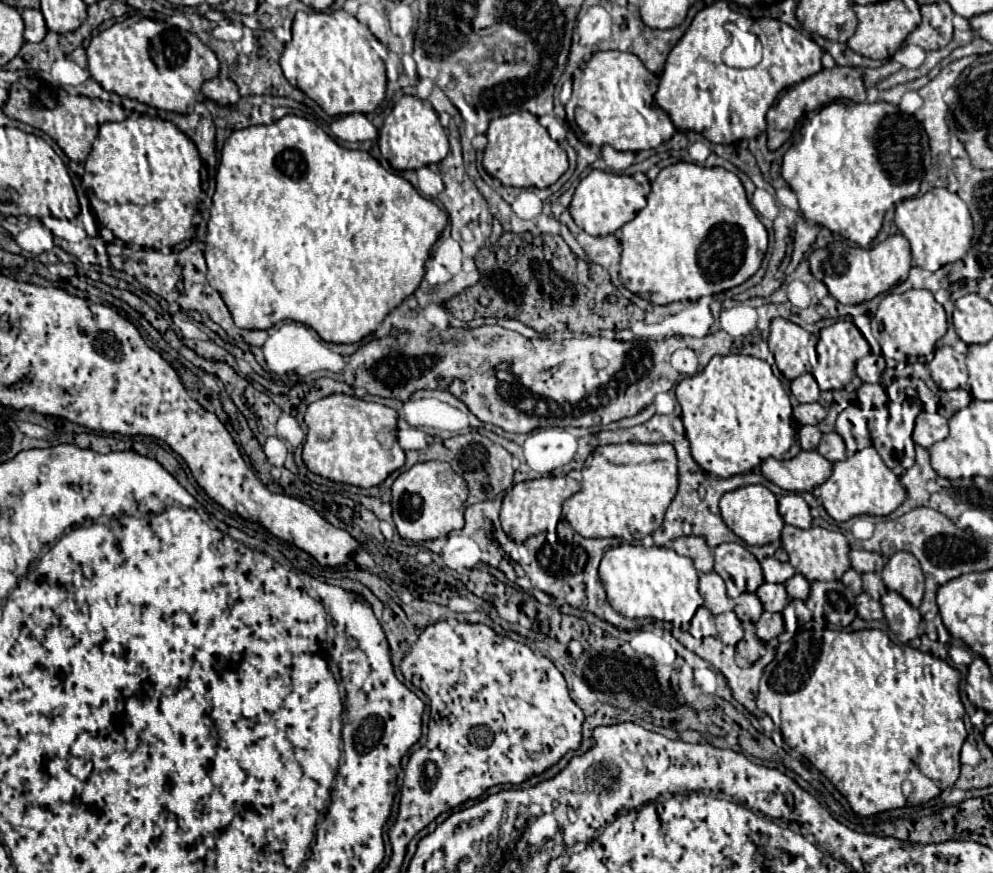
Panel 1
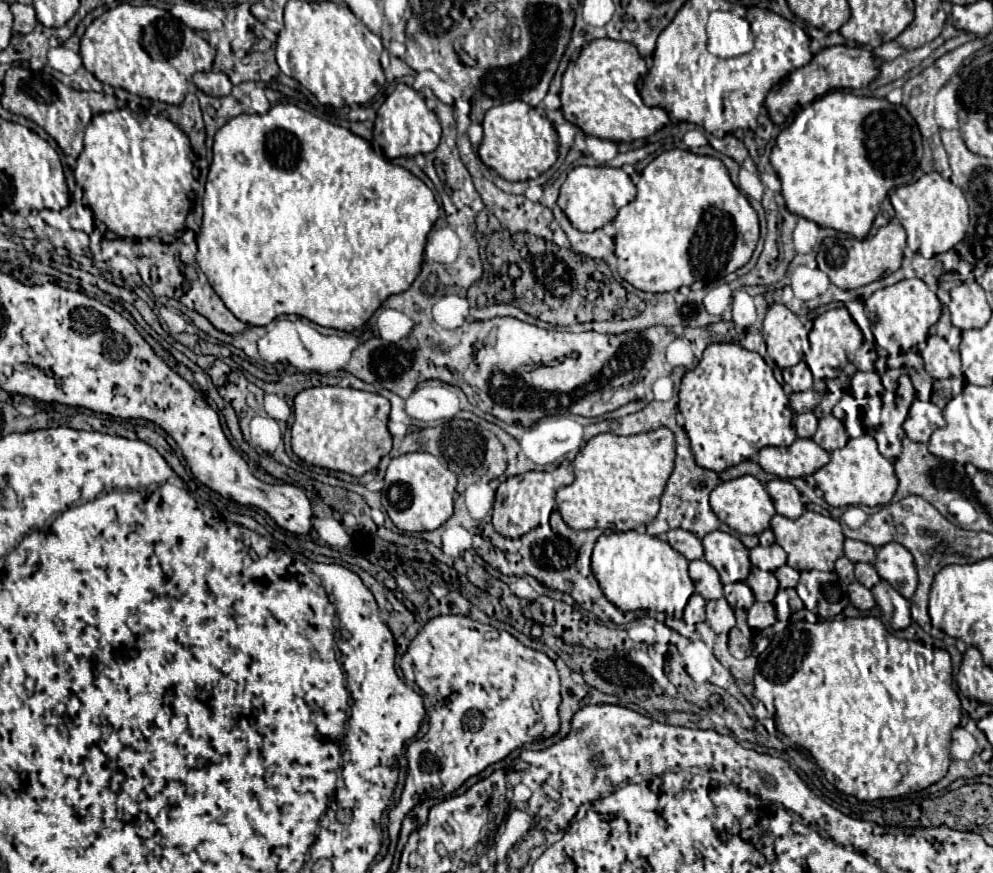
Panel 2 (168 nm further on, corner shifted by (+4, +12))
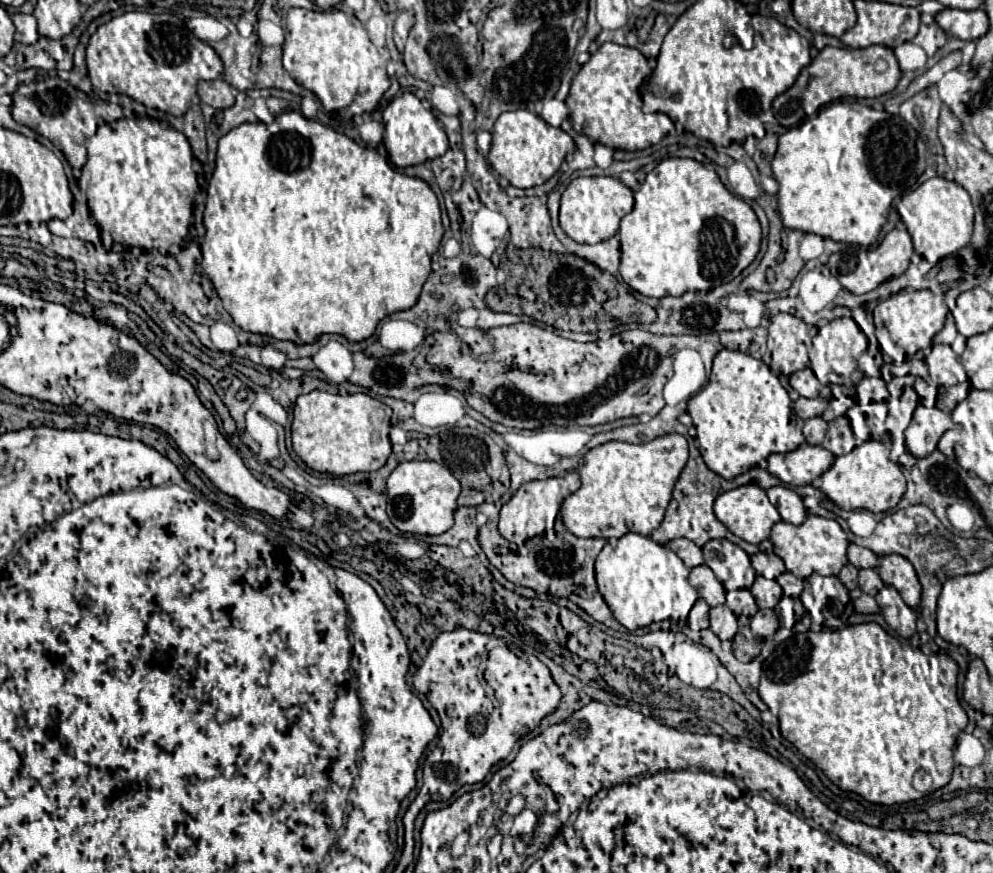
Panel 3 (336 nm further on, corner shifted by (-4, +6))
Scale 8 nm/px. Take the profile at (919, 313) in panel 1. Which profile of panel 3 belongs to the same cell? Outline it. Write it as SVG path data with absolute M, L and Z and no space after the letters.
M901 290L877 304L877 308L873 310L875 336L879 340L883 361L891 364L894 376L909 374L911 366L903 366L903 363L911 361L917 350L931 346L933 336L945 324L947 312L947 304L935 300L931 290Z

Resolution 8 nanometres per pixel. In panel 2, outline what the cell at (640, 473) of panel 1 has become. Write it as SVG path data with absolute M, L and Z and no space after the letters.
M667 428L635 436L597 434L573 460L575 482L557 492L557 510L575 530L609 528L617 532L645 526L659 512L659 498L673 472L675 438Z

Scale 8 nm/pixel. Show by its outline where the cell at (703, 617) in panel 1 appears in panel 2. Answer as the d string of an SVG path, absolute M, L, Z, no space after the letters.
M693 594L689 598L689 604L685 606L685 622L687 624L699 624L705 622L705 600L701 594Z

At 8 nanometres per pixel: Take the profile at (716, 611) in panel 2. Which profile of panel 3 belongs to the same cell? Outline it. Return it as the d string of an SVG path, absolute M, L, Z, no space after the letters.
M721 604L711 608L709 612L709 622L711 622L711 630L717 634L719 640L733 640L735 632L737 632L737 618L735 614L729 610L729 606Z

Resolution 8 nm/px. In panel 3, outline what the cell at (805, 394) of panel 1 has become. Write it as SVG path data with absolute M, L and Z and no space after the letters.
M803 368L795 374L791 374L789 382L803 398L817 398L819 396L821 384L817 378L813 378L813 370L809 370L809 368Z

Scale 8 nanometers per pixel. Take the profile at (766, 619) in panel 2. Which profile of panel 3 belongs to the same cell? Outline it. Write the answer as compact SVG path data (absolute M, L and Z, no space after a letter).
M759 610L753 618L751 618L751 632L757 636L757 638L767 638L771 634L777 632L779 628L779 618L773 610Z

